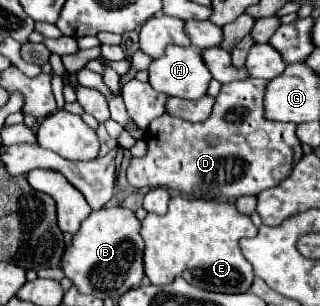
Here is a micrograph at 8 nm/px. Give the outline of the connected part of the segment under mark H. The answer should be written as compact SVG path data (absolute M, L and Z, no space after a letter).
M170 44L164 52L164 56L156 58L150 68L148 68L148 82L152 84L154 90L164 92L168 96L180 96L180 98L188 98L188 100L198 100L202 96L206 96L208 92L208 84L212 80L210 70L206 68L204 60L202 60L202 52L194 46L178 46L178 44Z

